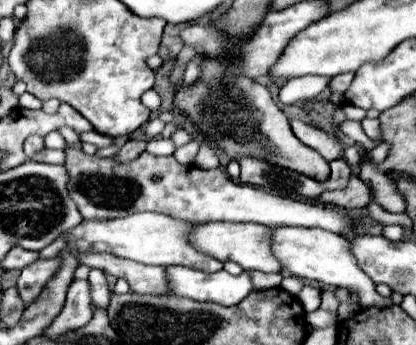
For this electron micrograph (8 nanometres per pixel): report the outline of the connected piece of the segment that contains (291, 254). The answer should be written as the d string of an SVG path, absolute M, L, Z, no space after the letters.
M273 228L273 232L275 232L275 256L279 256L285 272L289 272L289 274L293 274L297 278L323 282L327 286L347 288L359 298L361 308L371 308L371 306L385 308L385 306L389 306L389 298L383 298L383 296L377 294L375 282L357 266L357 260L355 260L353 252L351 252L351 242L347 238L343 238L341 234L327 232L327 230L321 230L321 228Z

